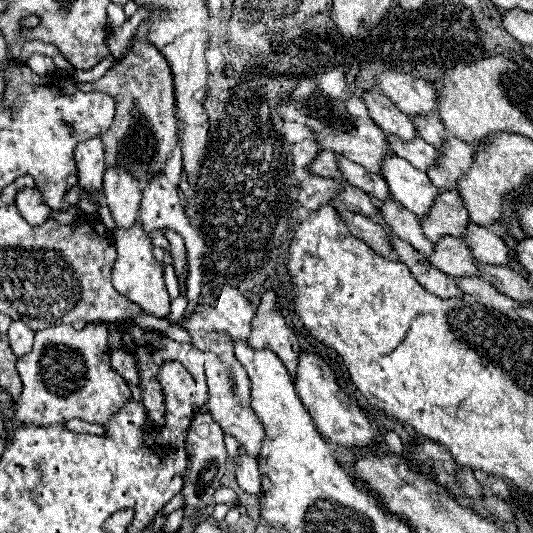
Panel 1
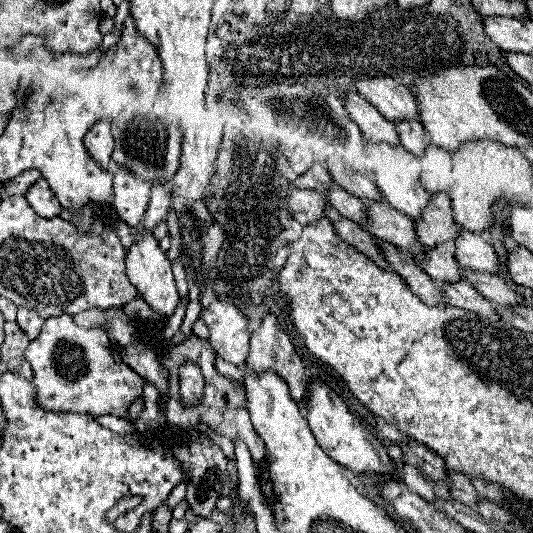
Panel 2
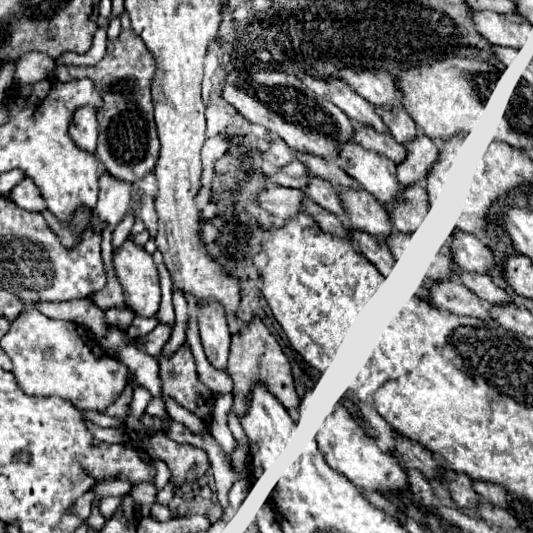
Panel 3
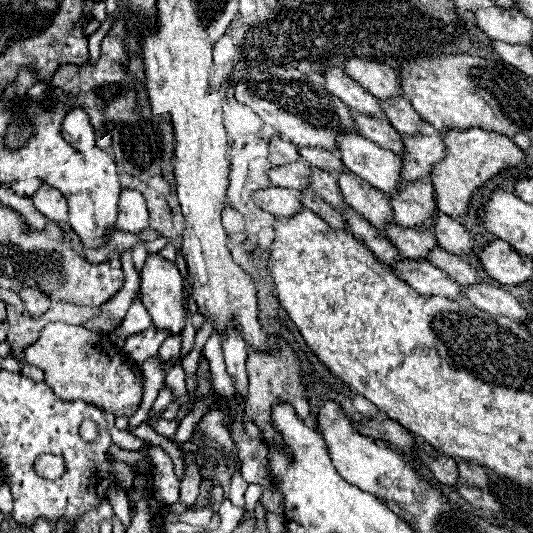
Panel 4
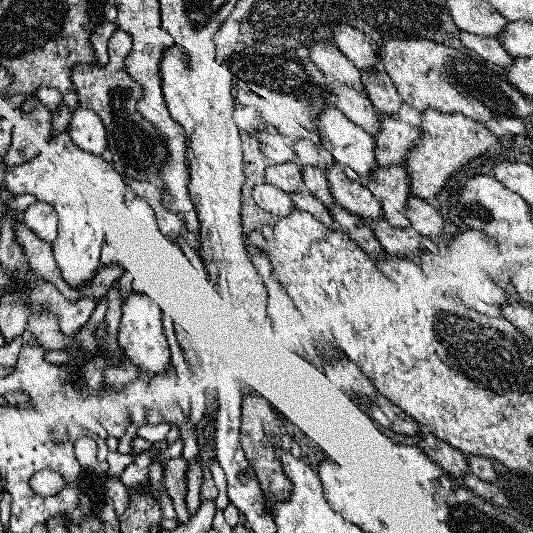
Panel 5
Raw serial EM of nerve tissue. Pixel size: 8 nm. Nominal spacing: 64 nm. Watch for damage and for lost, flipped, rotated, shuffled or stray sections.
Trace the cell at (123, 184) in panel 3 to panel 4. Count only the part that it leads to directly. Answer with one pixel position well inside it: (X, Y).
(133, 215)

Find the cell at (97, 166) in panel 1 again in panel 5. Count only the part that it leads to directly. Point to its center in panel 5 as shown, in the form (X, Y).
(87, 130)

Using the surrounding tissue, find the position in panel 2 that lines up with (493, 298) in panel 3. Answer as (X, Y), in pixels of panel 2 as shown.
(481, 289)

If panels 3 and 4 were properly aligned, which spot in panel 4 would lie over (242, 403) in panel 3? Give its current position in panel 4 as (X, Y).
(258, 404)

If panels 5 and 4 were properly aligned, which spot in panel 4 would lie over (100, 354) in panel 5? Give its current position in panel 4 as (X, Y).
(125, 325)

